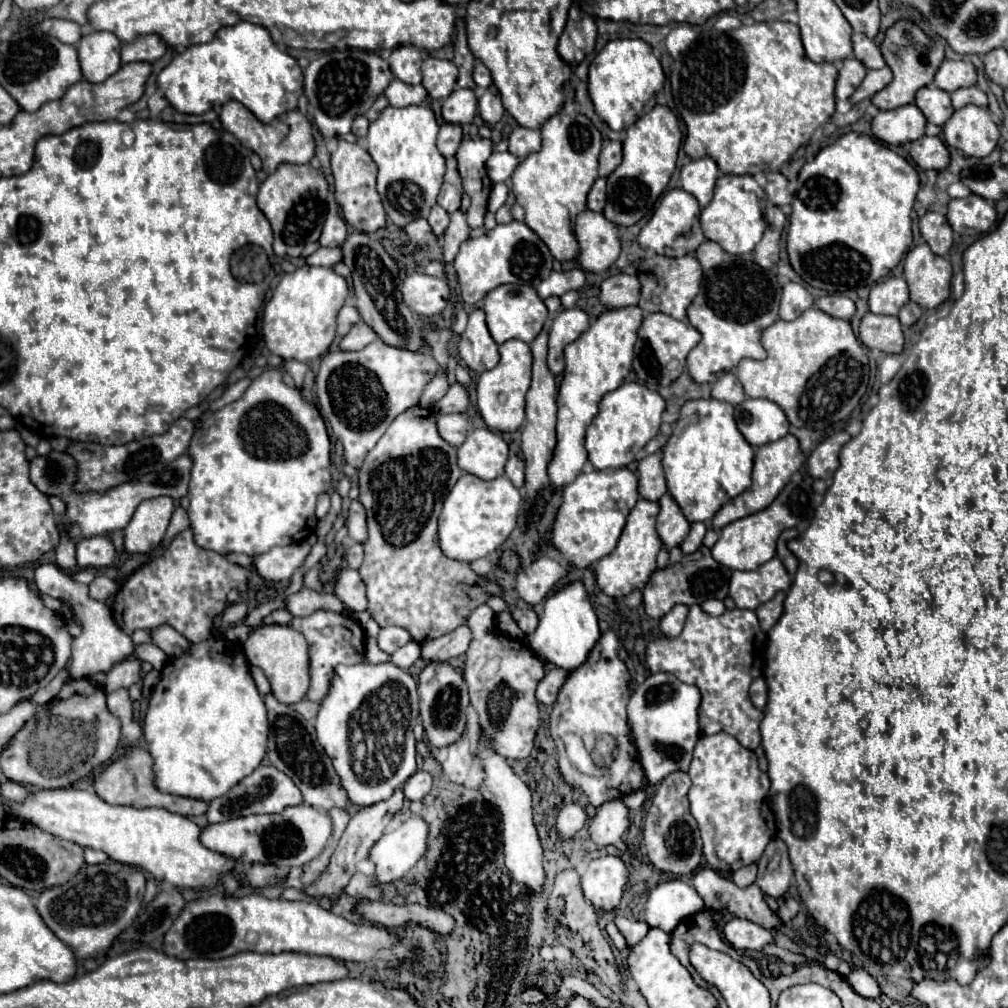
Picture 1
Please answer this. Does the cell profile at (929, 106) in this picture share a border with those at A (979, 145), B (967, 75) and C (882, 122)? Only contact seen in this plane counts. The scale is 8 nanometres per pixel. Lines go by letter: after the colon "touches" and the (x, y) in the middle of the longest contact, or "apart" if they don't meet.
A: touches (948, 118)
B: touches (941, 88)
C: touches (921, 112)

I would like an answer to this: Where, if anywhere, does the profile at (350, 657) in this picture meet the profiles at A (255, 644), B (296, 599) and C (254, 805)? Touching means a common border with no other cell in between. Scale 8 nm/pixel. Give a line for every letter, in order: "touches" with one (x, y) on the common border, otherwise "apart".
A: touches (308, 655)
B: touches (323, 612)
C: apart

